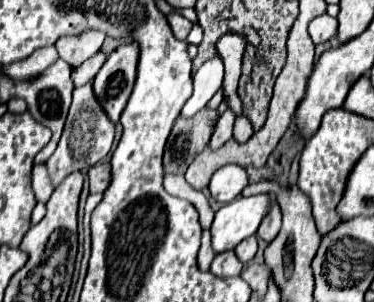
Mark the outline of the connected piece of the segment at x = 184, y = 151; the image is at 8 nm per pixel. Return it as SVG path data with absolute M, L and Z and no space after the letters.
M200 110L200 114L192 116L192 118L182 118L178 116L170 136L168 136L168 142L166 142L166 150L164 150L164 172L166 174L184 174L186 168L190 166L190 162L208 146L210 142L210 136L212 136L212 120L218 116L216 110L212 112L206 112L206 110Z

